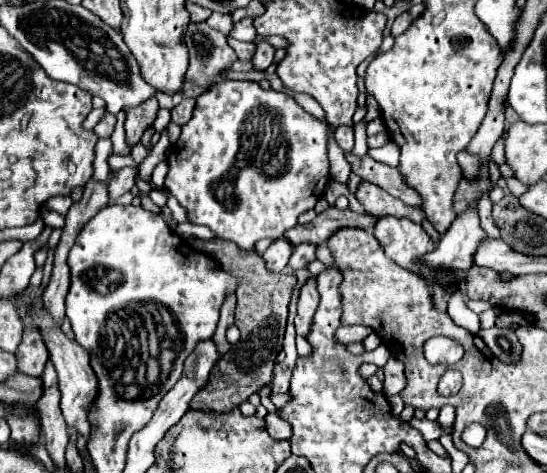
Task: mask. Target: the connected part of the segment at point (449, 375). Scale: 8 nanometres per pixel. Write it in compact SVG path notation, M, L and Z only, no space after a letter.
M447 370L440 378L438 384L439 394L451 394L450 389L454 389L454 383L460 383L462 385L461 373L457 370Z

